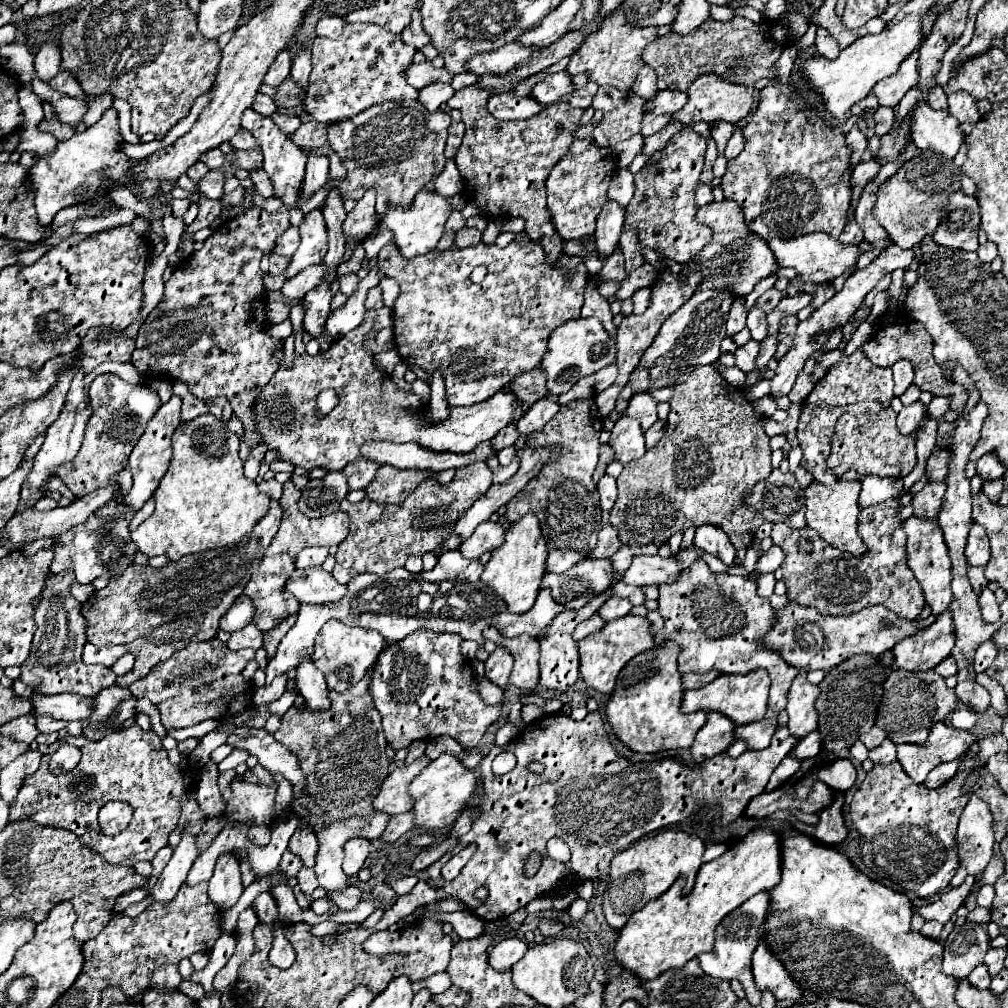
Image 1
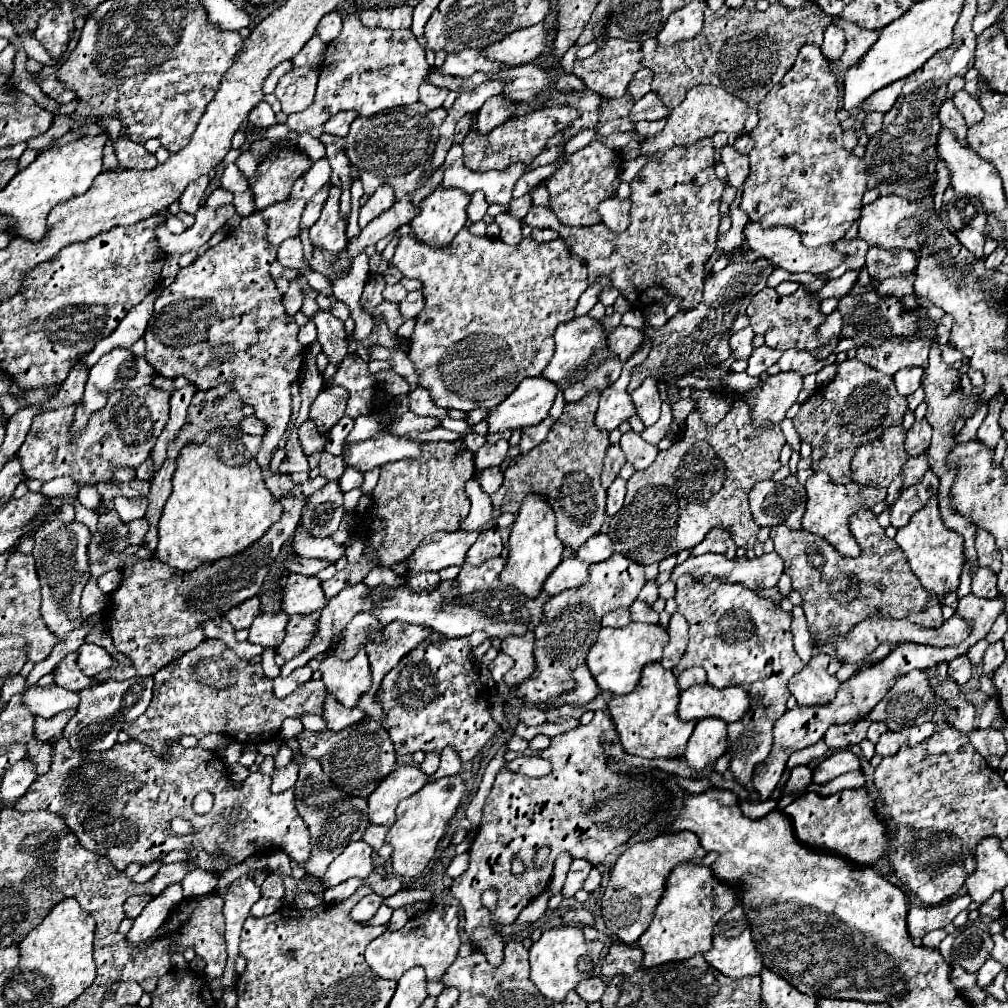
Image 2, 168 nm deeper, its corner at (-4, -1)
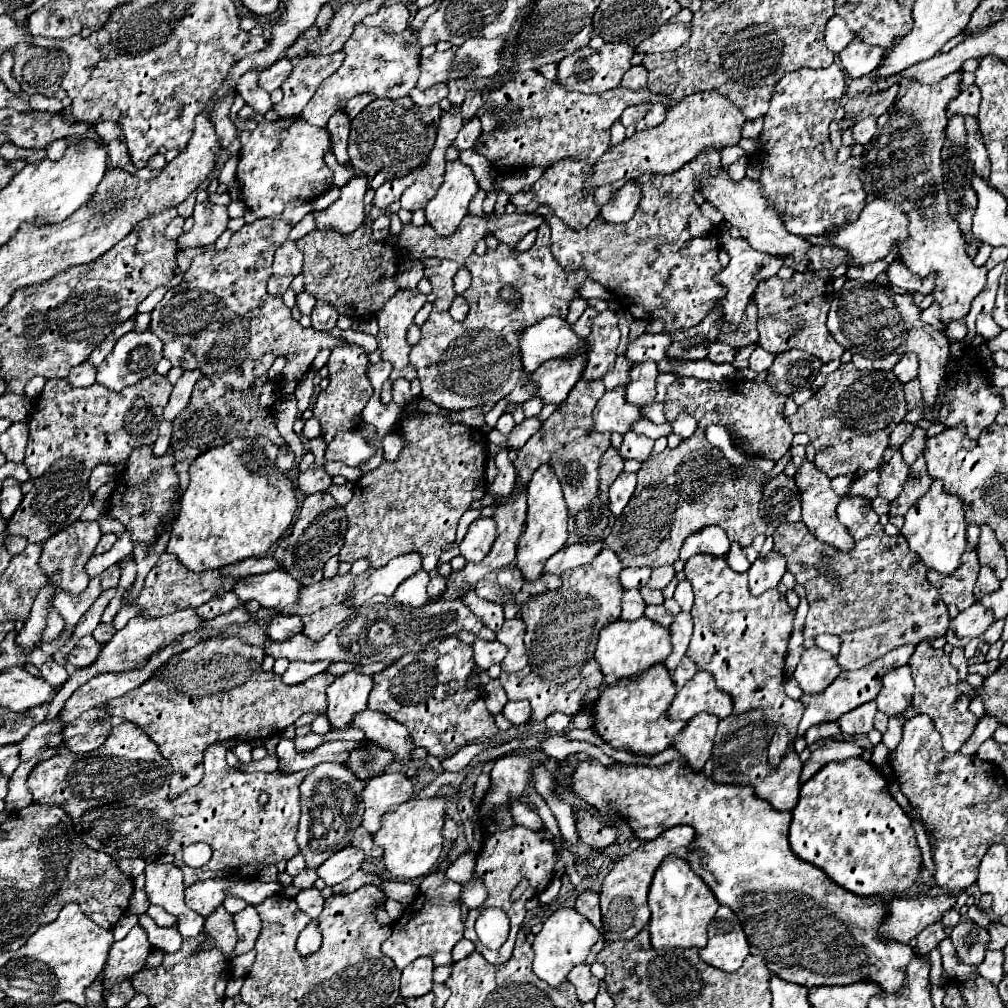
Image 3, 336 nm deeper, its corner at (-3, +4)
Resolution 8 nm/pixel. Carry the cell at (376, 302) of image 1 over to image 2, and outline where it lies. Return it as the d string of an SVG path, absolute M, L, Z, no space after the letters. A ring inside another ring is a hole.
M396 283L396 285L386 285L386 289L384 289L384 299L386 301L394 301L394 303L400 303L404 297L406 297L406 289L400 285L400 283Z

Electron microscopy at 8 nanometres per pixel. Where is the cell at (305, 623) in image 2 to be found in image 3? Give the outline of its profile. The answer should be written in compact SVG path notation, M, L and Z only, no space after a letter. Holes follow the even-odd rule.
M333 604L317 610L311 616L303 616L305 630L303 634L313 640L321 640L325 634L329 634L339 622L343 622L349 616L349 608L345 604Z

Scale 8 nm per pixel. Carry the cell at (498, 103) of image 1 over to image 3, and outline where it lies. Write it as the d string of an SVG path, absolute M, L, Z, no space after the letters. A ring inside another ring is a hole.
M471 118L471 120L467 120L467 122L463 124L463 128L459 130L453 146L455 146L459 152L461 152L461 150L469 150L469 148L475 146L479 134L481 134L481 122L479 122L479 118Z

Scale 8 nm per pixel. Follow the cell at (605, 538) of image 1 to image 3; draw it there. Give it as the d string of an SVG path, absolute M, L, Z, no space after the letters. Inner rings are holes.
M575 542L567 548L561 548L557 554L549 558L543 574L563 574L567 570L579 568L581 564L589 564L599 554L601 548L603 548L603 542L595 542L595 544Z

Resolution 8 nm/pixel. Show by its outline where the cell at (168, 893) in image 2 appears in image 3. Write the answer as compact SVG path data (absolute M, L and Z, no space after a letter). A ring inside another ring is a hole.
M135 926L121 942L115 942L103 970L103 994L107 994L115 984L143 970L149 952L151 944L141 926Z

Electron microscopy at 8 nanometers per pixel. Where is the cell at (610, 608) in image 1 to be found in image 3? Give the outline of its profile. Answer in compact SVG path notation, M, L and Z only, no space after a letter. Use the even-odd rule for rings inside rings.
M647 606L647 608L645 608L645 616L647 616L649 620L661 624L663 628L669 628L671 622L673 622L673 618L675 618L675 616L669 614L663 606Z

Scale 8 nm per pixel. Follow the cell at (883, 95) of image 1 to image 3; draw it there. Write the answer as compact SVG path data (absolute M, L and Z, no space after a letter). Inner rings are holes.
M891 86L885 94L877 94L877 98L851 98L843 106L845 108L845 116L853 118L855 122L859 122L859 120L863 120L867 116L879 118L893 104L893 100L897 96L897 90L899 90L899 86Z

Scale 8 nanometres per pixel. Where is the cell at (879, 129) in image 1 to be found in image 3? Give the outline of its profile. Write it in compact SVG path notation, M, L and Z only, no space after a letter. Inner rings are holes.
M863 118L861 122L857 122L853 126L853 138L855 138L855 144L869 144L873 134L875 134L875 118Z

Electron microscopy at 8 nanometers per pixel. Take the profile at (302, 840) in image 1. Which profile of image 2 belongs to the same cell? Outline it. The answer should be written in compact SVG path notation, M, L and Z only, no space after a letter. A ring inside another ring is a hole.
M58 739L54 743L50 771L34 779L34 783L28 787L22 799L18 799L14 809L20 813L42 809L60 815L64 823L70 827L70 831L78 837L82 847L86 847L96 855L108 857L118 871L124 871L128 863L148 865L150 861L164 857L166 853L176 849L188 851L190 859L194 859L196 853L202 849L206 849L208 853L220 849L236 863L242 863L244 859L256 853L270 853L280 849L298 865L304 865L310 859L312 843L310 843L310 831L306 823L302 823L302 817L294 807L294 789L274 795L270 793L270 783L272 783L270 777L262 775L260 771L250 773L248 779L242 783L230 781L228 769L222 763L222 759L218 759L216 753L200 747L184 749L180 743L172 743L168 753L160 757L148 745L130 739L128 743L116 743L108 751L88 753L88 751L64 751ZM200 791L210 791L214 795L214 807L208 815L196 815L192 811L192 801ZM174 817L188 819L194 825L194 841L182 841L172 833L170 821Z

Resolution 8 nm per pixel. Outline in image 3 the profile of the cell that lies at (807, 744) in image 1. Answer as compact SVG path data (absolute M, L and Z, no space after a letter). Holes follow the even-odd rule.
M873 700L873 702L867 702L863 706L855 708L853 712L843 714L843 718L837 722L839 722L843 734L867 734L873 728L875 714L877 714L877 702Z

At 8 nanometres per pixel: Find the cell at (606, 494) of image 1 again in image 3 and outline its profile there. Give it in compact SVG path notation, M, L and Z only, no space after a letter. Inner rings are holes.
M623 472L609 488L609 500L611 500L611 512L615 516L619 516L623 512L623 508L627 506L627 502L631 500L633 492L635 492L635 486L637 486L637 478L635 474L627 474Z

